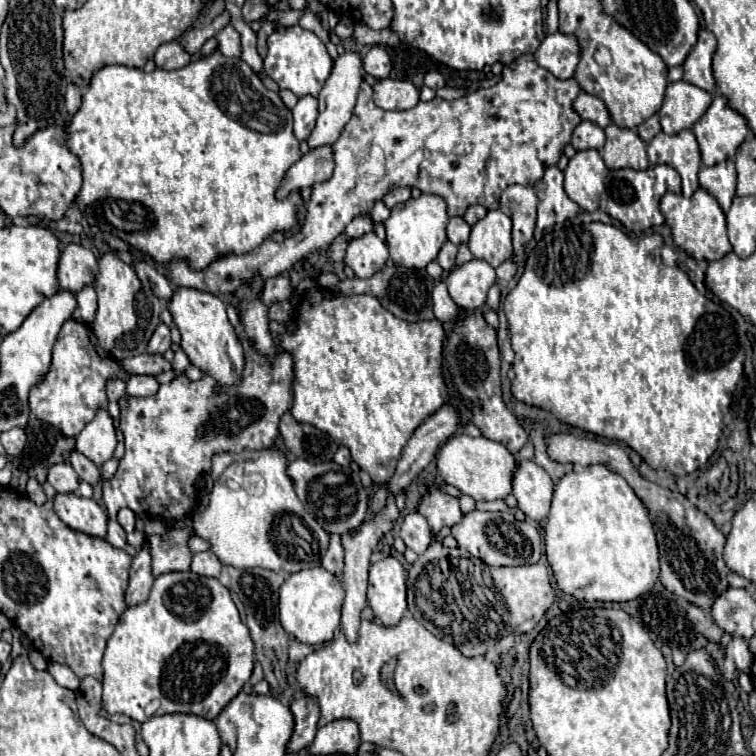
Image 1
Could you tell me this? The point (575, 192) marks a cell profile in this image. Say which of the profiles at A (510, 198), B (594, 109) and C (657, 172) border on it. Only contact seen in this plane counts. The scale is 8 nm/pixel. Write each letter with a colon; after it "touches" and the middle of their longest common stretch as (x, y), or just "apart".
A: apart
B: apart
C: touches (603, 190)

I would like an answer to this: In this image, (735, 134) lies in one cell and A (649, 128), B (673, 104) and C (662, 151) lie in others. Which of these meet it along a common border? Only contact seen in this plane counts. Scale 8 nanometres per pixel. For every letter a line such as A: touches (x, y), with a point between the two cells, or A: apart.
A: apart
B: touches (704, 112)
C: touches (698, 146)

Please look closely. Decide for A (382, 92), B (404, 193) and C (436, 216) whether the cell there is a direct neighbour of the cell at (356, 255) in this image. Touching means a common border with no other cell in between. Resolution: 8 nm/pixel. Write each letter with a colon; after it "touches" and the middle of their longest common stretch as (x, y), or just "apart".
A: apart
B: apart
C: touches (387, 251)

